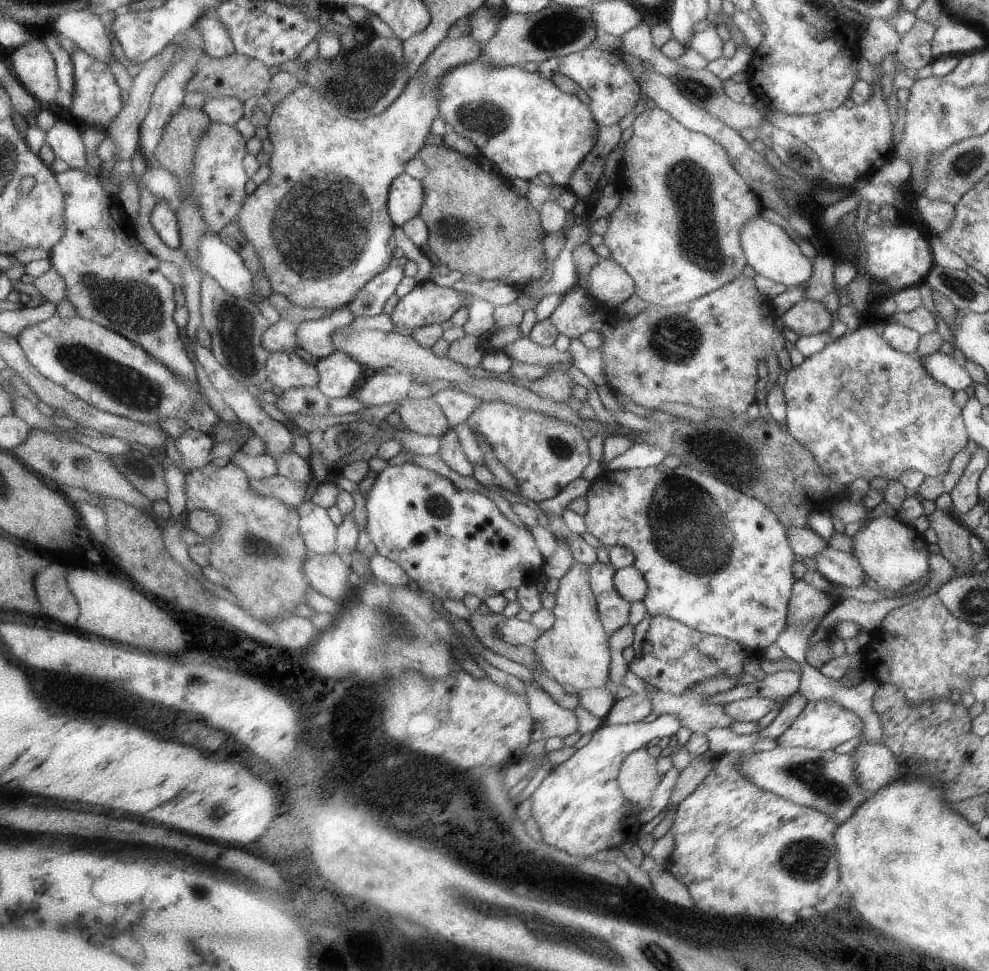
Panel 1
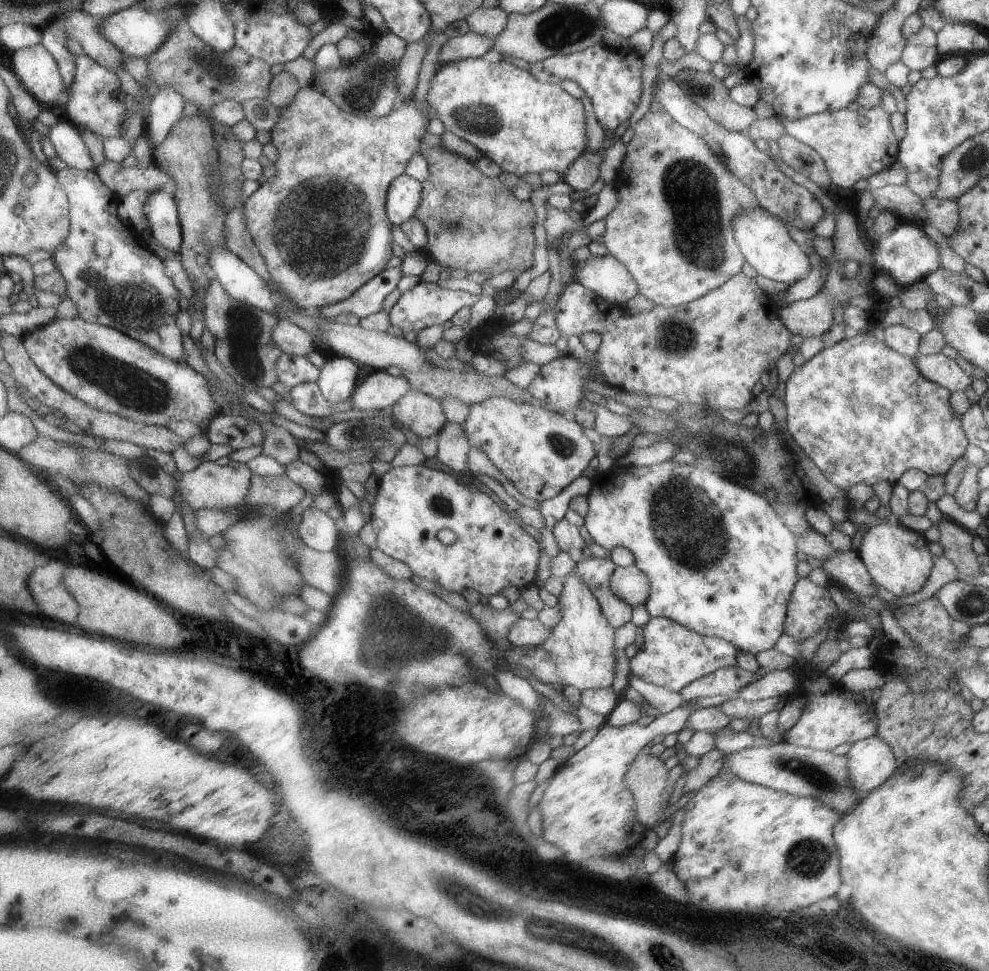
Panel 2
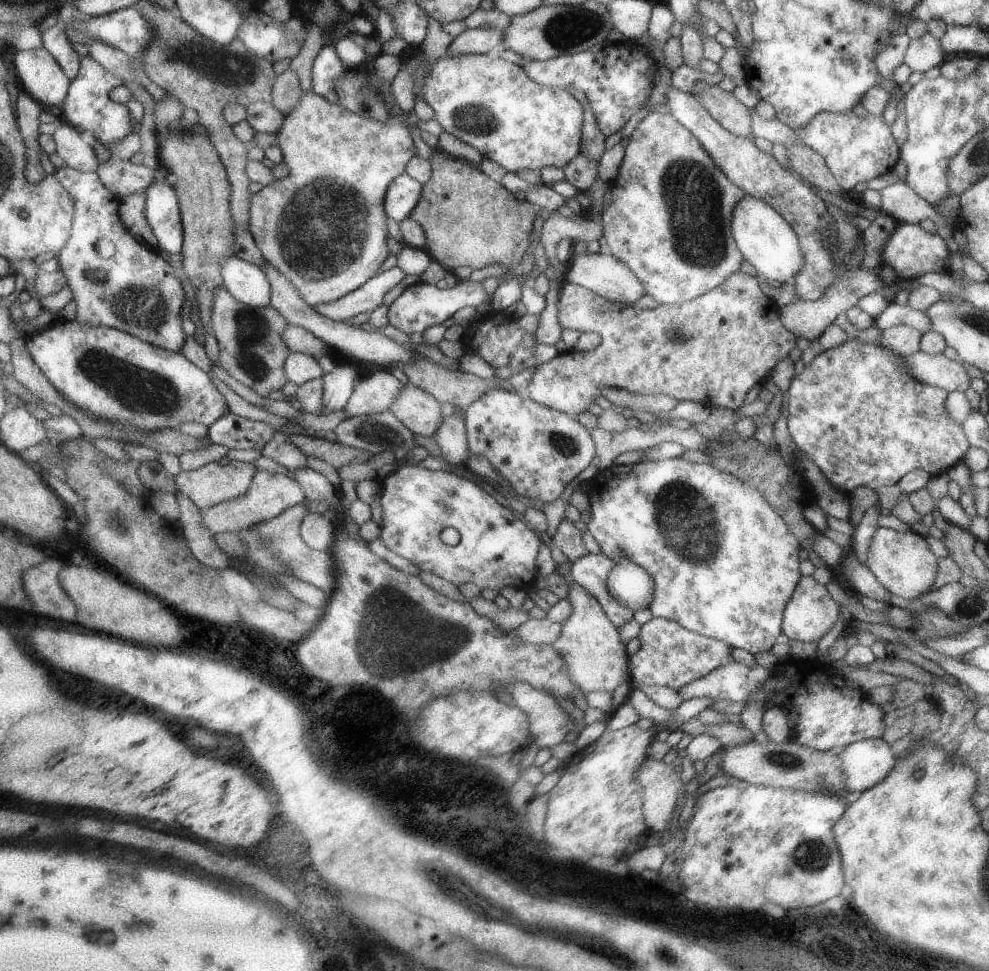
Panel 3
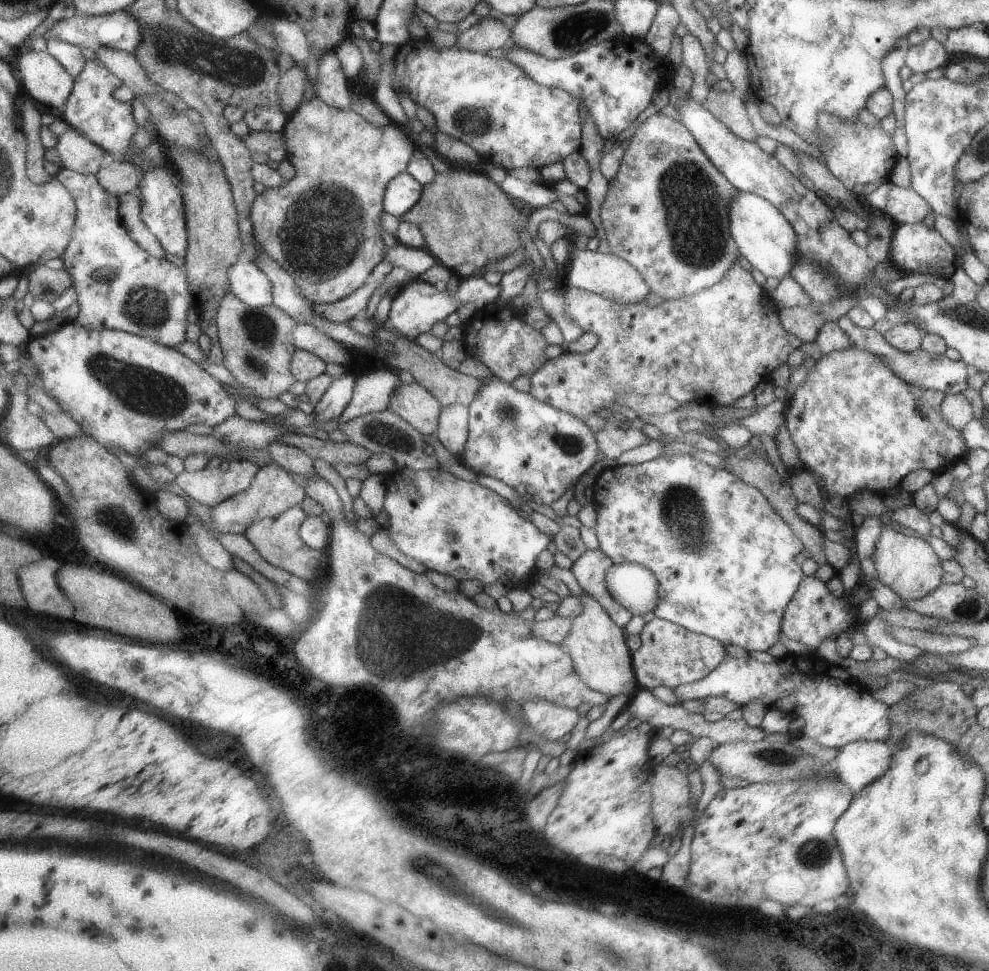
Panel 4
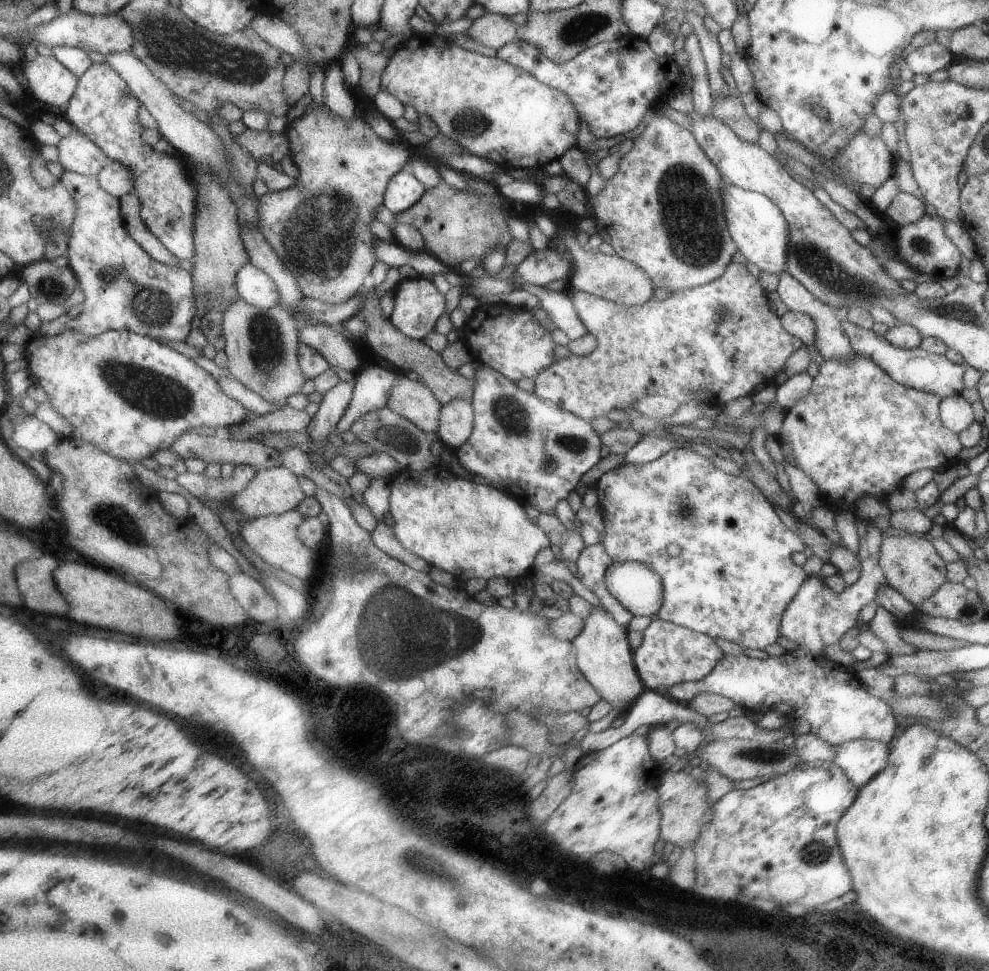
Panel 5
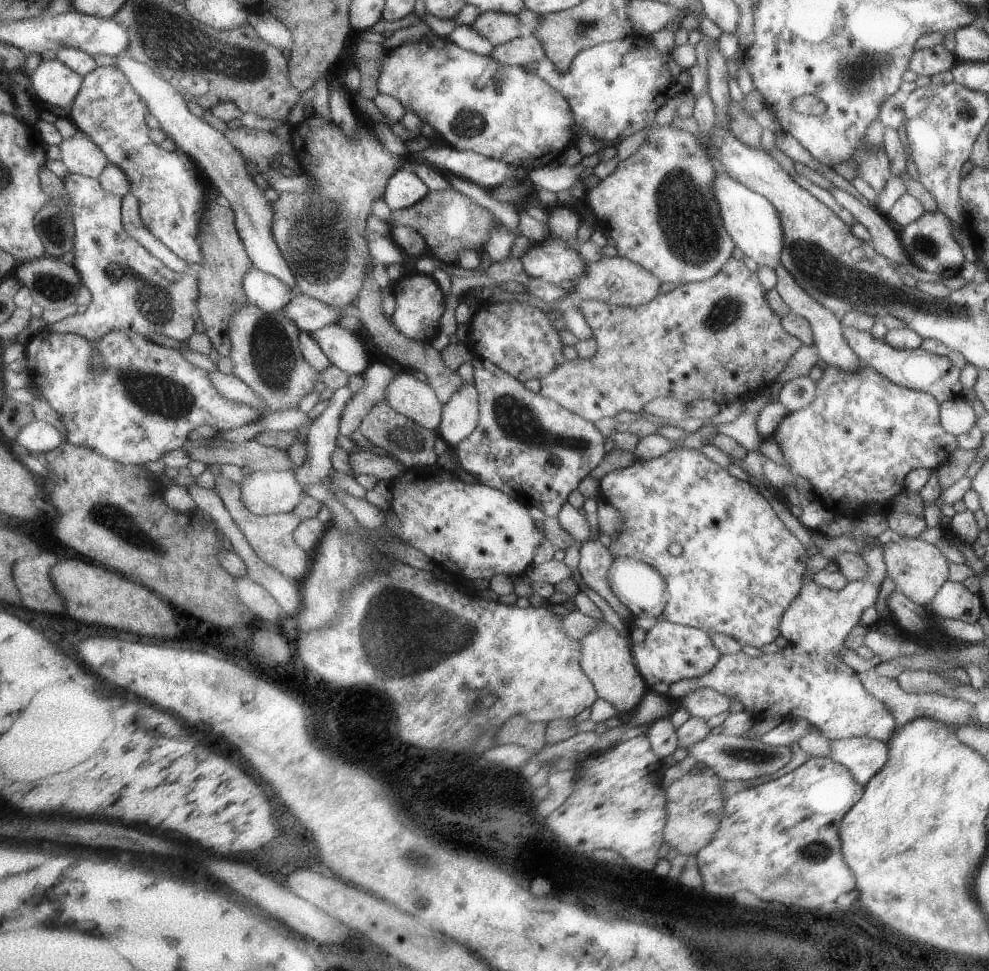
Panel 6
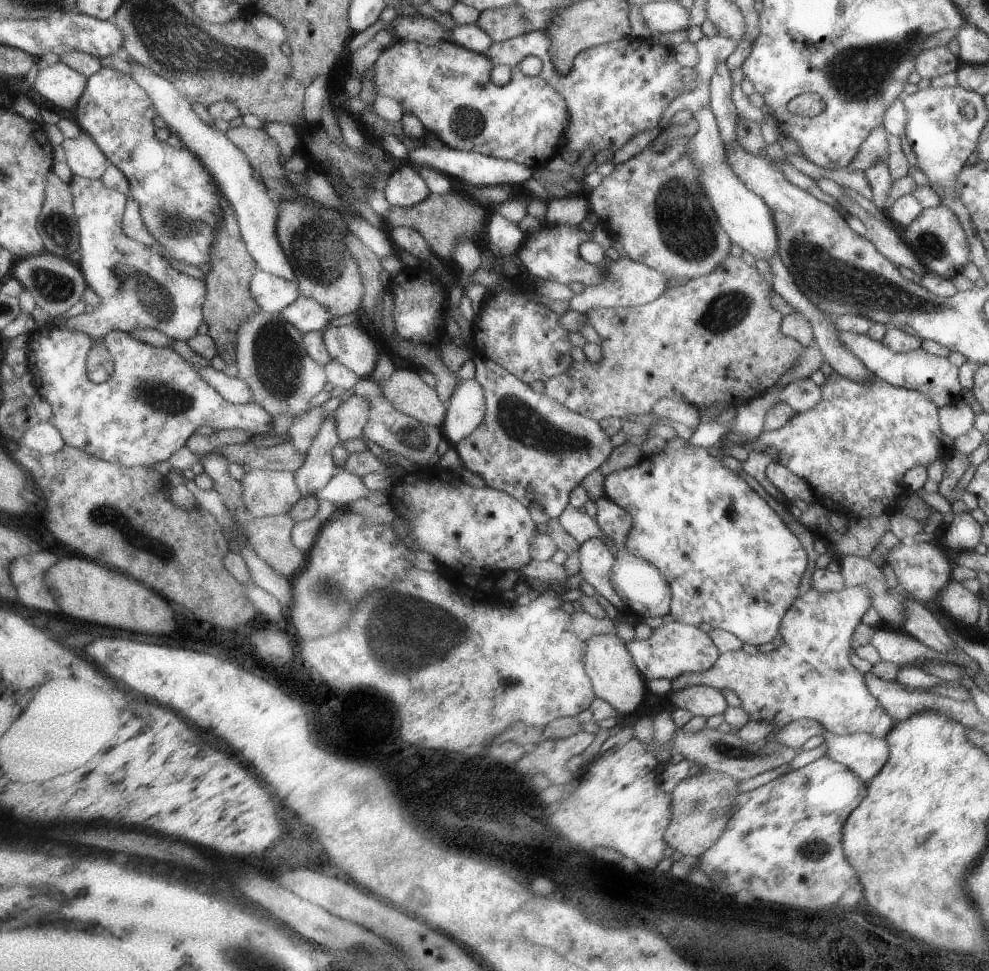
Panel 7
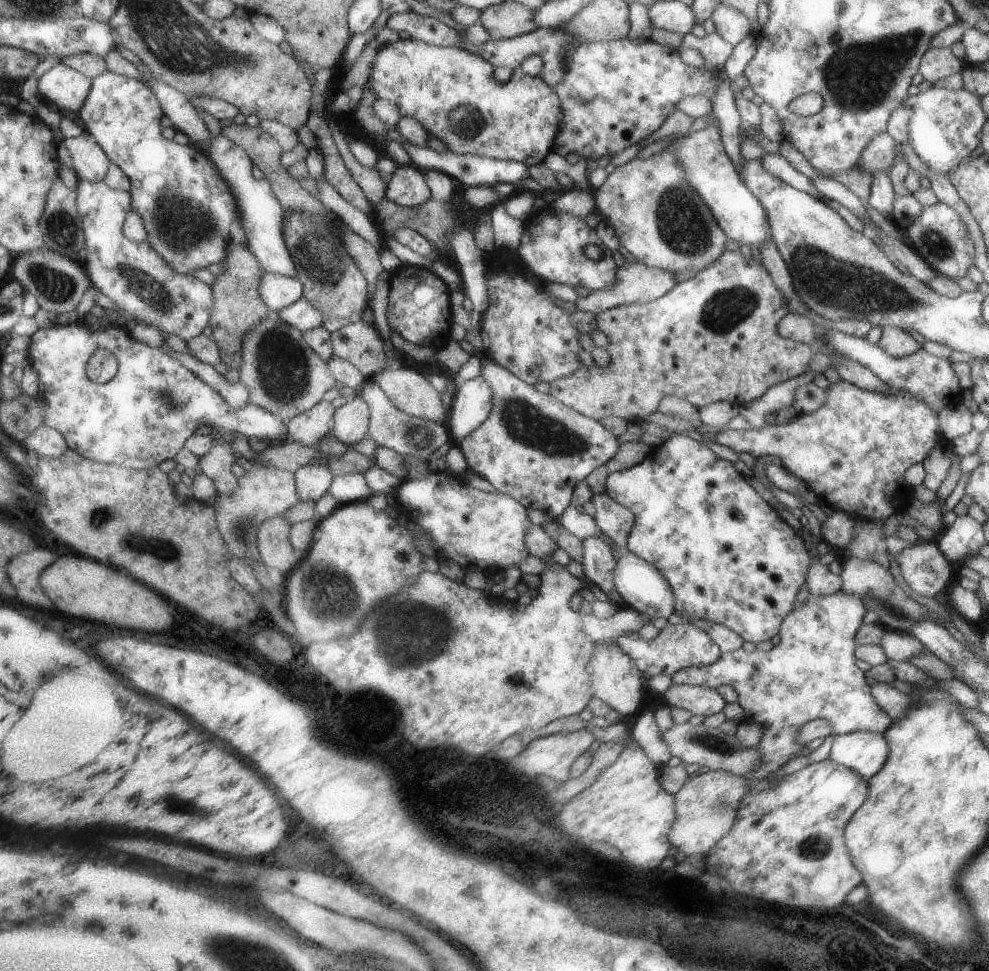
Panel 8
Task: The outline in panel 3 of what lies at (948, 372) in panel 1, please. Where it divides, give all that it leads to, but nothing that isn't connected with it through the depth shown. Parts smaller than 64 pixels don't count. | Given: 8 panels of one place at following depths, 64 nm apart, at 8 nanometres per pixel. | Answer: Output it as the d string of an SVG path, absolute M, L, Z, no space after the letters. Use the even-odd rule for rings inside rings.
M920 350L912 356L902 357L908 372L918 382L938 386L948 393L965 392L971 387L971 378L960 360L952 361L941 354L926 354Z

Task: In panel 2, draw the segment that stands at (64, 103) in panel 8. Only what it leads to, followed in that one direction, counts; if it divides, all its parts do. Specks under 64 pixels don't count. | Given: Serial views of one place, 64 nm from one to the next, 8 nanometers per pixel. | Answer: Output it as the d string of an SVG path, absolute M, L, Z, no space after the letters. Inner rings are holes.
M44 44L15 52L14 68L26 88L44 104L58 105L60 96L70 89L58 59Z

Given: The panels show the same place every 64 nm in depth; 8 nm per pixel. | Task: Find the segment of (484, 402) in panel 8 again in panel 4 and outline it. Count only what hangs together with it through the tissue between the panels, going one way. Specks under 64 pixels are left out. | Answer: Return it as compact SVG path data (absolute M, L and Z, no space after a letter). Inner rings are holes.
M464 404L446 407L441 418L440 430L436 436L447 450L458 460L462 460L470 439L471 409Z

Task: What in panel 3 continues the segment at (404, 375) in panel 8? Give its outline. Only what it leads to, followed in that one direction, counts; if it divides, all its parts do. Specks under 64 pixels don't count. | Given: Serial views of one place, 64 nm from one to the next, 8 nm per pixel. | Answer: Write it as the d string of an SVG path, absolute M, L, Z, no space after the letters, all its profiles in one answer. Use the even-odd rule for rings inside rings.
M410 382L392 411L417 434L434 436L446 420L440 403L434 394Z

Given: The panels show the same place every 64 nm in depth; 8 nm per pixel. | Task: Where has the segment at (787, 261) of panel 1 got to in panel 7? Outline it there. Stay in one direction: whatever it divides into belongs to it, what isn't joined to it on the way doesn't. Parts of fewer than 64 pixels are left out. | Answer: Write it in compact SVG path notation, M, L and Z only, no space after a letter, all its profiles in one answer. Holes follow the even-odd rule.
M710 105L701 108L693 117L698 120L699 129L689 138L689 157L693 166L698 169L697 182L702 192L710 201L720 226L732 242L742 247L742 250L747 250L755 259L768 260L779 250L777 230L770 207L738 178L729 165L727 150Z

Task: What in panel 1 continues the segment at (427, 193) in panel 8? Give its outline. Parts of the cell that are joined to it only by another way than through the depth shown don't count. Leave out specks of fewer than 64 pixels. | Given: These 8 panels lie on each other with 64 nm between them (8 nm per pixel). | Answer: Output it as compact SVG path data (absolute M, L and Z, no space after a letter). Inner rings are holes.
M407 172L397 178L391 190L389 207L398 228L421 213L426 199L425 181L418 180Z

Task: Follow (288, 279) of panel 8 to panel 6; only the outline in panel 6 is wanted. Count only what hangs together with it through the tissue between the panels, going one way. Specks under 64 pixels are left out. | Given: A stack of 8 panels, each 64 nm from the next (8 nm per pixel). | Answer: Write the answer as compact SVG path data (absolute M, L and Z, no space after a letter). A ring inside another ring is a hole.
M253 267L244 278L244 290L251 304L259 306L268 312L285 309L299 294L280 278L258 267Z

